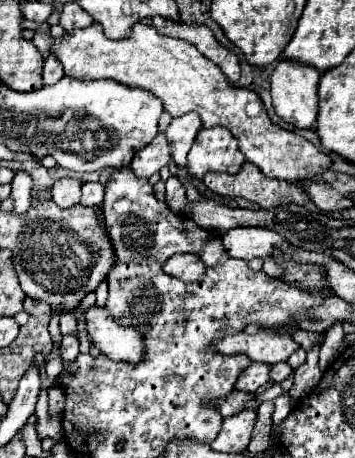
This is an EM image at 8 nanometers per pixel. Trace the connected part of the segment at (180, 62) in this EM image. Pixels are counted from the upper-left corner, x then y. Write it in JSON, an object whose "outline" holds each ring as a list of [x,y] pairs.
{"outline":[[[93,22],[87,28],[69,30],[59,40],[53,40],[51,54],[61,62],[67,76],[81,80],[109,78],[127,86],[141,86],[161,98],[163,108],[171,116],[197,112],[205,128],[227,128],[239,140],[239,150],[245,154],[245,158],[271,178],[287,182],[319,182],[321,172],[331,168],[327,154],[317,150],[297,132],[289,132],[273,124],[257,94],[229,84],[219,66],[199,54],[195,46],[185,40],[161,36],[153,26],[137,22],[131,26],[127,38],[111,40],[103,34],[103,26]]]}

